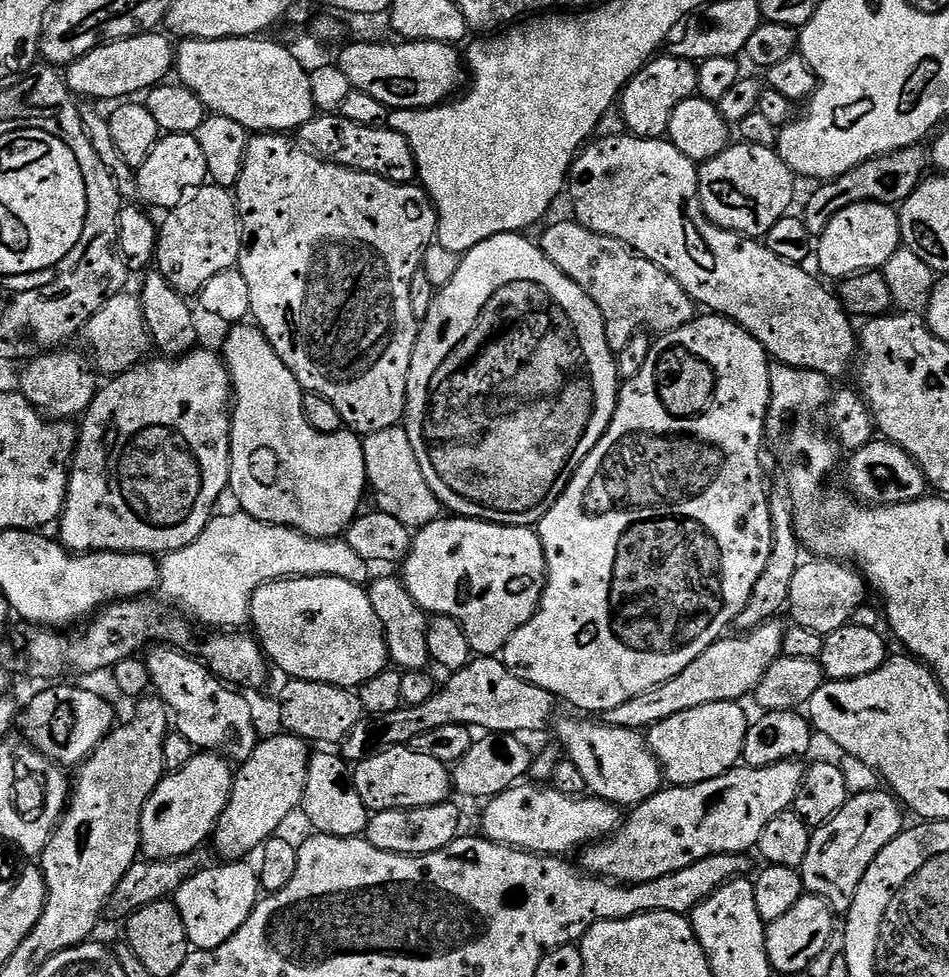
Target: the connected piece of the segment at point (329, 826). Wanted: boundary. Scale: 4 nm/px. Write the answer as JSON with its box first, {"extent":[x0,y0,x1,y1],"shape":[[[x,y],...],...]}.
{"extent":[302,750,368,837],"shape":[[[316,750],[308,757],[306,790],[302,813],[313,824],[317,833],[325,836],[363,837],[368,830],[368,807],[356,789],[356,781],[350,771],[349,761],[332,750]]]}

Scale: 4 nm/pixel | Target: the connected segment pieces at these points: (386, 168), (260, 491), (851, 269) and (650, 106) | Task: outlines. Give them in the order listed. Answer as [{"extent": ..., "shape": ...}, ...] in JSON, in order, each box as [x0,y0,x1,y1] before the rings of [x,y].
[{"extent":[298,114,418,184],"shape":[[[318,114],[298,129],[298,140],[309,152],[329,160],[331,164],[369,172],[395,184],[411,184],[418,176],[410,142],[390,127],[371,128],[348,121],[341,114]]]},{"extent":[222,326,368,540],"shape":[[[236,326],[231,329],[232,332],[228,337],[224,340],[224,352],[222,351],[222,359],[225,364],[228,365],[228,372],[232,376],[232,390],[234,393],[234,407],[231,409],[230,415],[232,417],[232,469],[230,470],[230,474],[228,475],[228,482],[230,485],[231,495],[236,495],[236,500],[238,503],[239,511],[245,512],[248,516],[253,516],[256,520],[261,520],[263,524],[273,524],[274,526],[282,526],[283,528],[287,528],[294,532],[299,532],[301,536],[313,536],[314,538],[318,538],[319,540],[331,540],[333,538],[340,538],[345,535],[348,531],[348,527],[352,525],[353,520],[356,519],[357,516],[361,515],[362,507],[360,508],[360,503],[363,502],[364,496],[366,500],[366,489],[368,488],[368,475],[366,474],[366,454],[364,453],[364,442],[363,439],[357,433],[351,430],[341,430],[339,432],[335,432],[334,434],[322,434],[318,430],[314,430],[314,426],[310,426],[310,422],[306,422],[306,414],[304,413],[304,398],[305,391],[301,388],[300,384],[294,378],[294,374],[290,374],[290,370],[286,366],[286,362],[282,362],[282,358],[278,358],[278,354],[273,350],[270,346],[270,342],[267,338],[264,337],[264,333],[260,331],[259,327],[251,326],[252,328],[244,328],[248,326]]]},{"extent":[814,204,900,282],"shape":[[[851,204],[834,214],[830,226],[818,237],[814,260],[820,263],[821,277],[829,276],[833,282],[839,282],[859,272],[883,270],[900,247],[900,213],[893,205]]]},{"extent":[618,55,698,140],"shape":[[[657,55],[631,82],[624,87],[618,101],[618,112],[624,115],[622,124],[631,135],[643,140],[658,140],[667,137],[670,126],[670,114],[682,106],[691,96],[698,92],[698,68],[693,61],[685,60],[679,55]]]}]

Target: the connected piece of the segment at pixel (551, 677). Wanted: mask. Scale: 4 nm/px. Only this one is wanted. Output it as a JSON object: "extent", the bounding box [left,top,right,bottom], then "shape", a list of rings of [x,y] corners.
{"extent":[502,314,772,714],"shape":[[[715,314],[700,315],[704,316],[690,321],[689,324],[682,325],[681,328],[673,327],[671,330],[665,331],[659,337],[661,340],[657,339],[653,343],[650,358],[646,358],[646,366],[642,366],[638,378],[627,381],[621,387],[618,393],[616,412],[612,416],[610,426],[604,431],[603,438],[596,443],[590,455],[580,463],[578,470],[572,475],[572,481],[569,482],[564,493],[558,498],[558,502],[554,502],[552,509],[540,520],[538,525],[538,535],[542,542],[542,550],[548,567],[548,587],[544,589],[544,597],[540,600],[540,608],[532,615],[530,622],[526,622],[526,626],[519,628],[508,639],[508,644],[502,653],[502,659],[504,665],[515,676],[530,682],[534,686],[538,686],[542,690],[546,690],[550,694],[554,694],[563,703],[565,700],[566,703],[581,708],[584,711],[581,713],[584,714],[596,714],[592,712],[603,714],[614,710],[614,706],[622,706],[622,702],[630,702],[630,698],[634,698],[651,688],[657,688],[659,684],[670,682],[670,678],[682,674],[682,670],[686,670],[686,666],[690,666],[690,662],[694,662],[698,658],[698,654],[702,654],[713,642],[721,639],[729,631],[729,629],[727,630],[728,627],[730,629],[733,627],[736,615],[744,609],[746,602],[750,602],[750,594],[754,590],[754,586],[757,585],[758,578],[762,578],[762,574],[770,562],[770,552],[772,550],[772,523],[770,522],[770,508],[768,506],[770,492],[767,487],[764,489],[764,468],[760,465],[760,451],[764,448],[764,423],[770,420],[770,405],[772,402],[772,387],[770,386],[770,374],[768,373],[770,357],[765,352],[764,347],[750,333],[736,325],[733,320],[726,320],[723,316]]]}

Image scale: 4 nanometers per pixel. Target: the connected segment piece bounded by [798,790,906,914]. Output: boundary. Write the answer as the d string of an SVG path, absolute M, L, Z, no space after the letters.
M889 791L849 795L846 806L842 806L832 820L813 831L810 850L806 850L806 862L802 862L798 870L804 880L805 893L822 898L832 907L833 913L846 914L874 858L878 858L878 854L882 854L882 850L886 850L886 846L890 846L890 842L904 831L904 816L905 809Z

